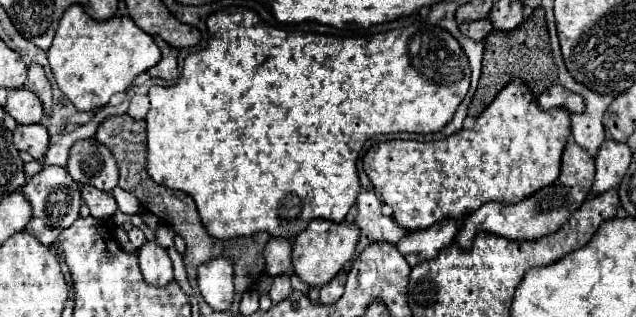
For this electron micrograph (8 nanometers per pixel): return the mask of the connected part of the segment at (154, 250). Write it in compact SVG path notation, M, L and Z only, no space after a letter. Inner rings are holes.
M146 242L138 250L140 270L148 284L152 286L166 286L172 280L172 262L156 242Z

